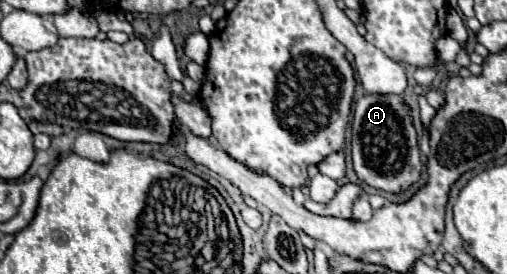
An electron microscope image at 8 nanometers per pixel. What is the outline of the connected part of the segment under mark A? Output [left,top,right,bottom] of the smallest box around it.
[352,94,422,194]

